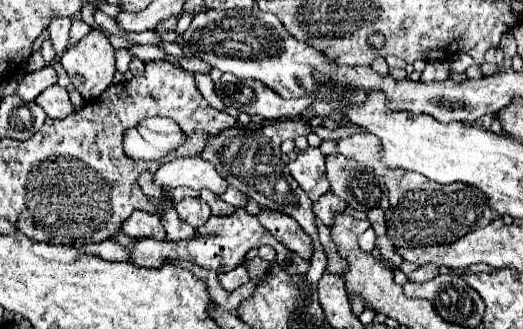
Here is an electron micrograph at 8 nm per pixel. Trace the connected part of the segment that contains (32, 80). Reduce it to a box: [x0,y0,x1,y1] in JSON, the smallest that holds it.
[18,65,58,101]

